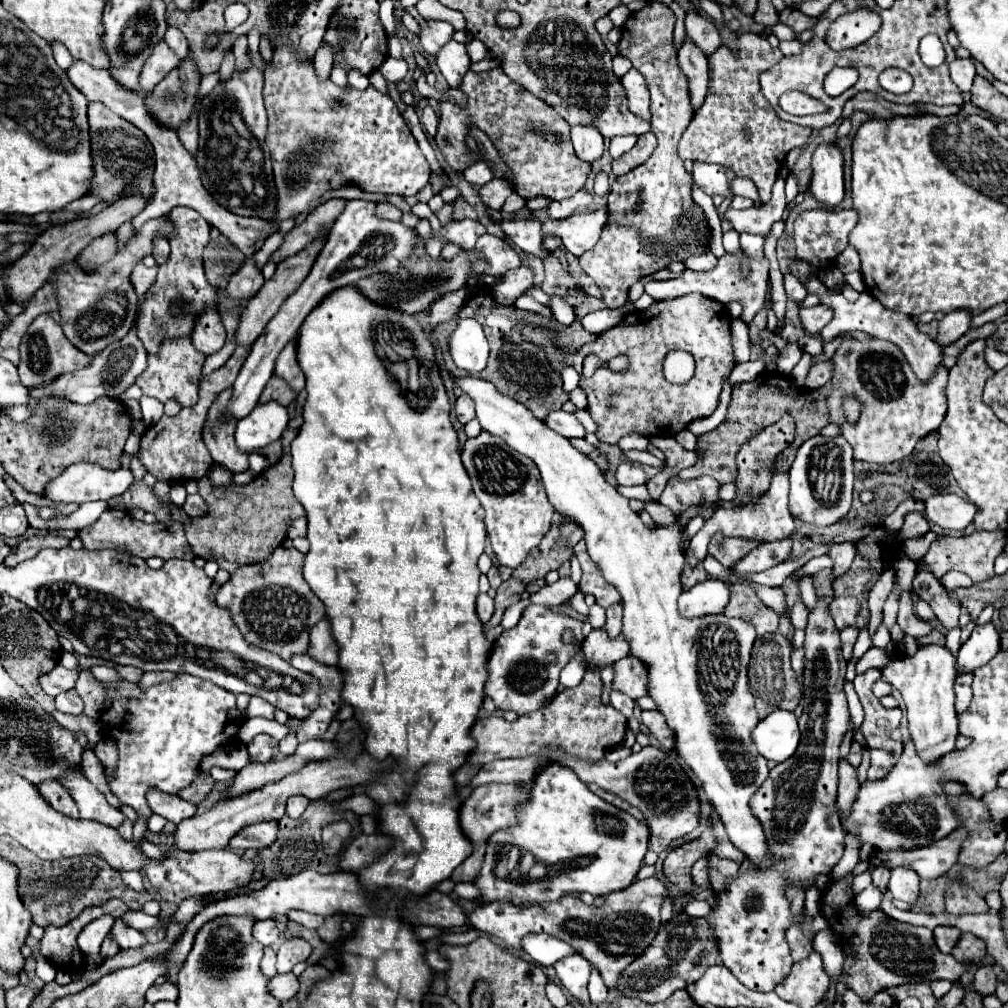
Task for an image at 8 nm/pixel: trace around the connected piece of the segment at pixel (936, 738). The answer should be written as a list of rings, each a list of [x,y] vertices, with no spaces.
[[[925,645],[911,657],[903,657],[901,661],[889,661],[883,669],[883,675],[905,699],[909,735],[919,757],[929,765],[937,763],[945,753],[951,753],[959,735],[953,693],[957,661],[951,651],[939,645]]]

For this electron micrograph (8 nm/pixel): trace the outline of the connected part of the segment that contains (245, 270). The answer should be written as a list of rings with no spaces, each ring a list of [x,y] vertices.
[[[247,257],[243,267],[229,279],[227,285],[227,295],[231,299],[249,299],[255,297],[255,293],[261,289],[265,283],[261,271],[253,265],[253,257]]]

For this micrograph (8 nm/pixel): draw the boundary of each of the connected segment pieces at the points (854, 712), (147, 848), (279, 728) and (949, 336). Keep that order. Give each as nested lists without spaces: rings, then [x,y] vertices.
[[[845,683],[845,693],[847,693],[849,709],[851,709],[851,731],[855,733],[855,731],[861,727],[865,715],[863,715],[863,707],[861,707],[859,697],[857,697],[857,693],[855,693],[855,689],[853,689],[851,683]]]
[[[145,838],[141,840],[141,848],[143,852],[151,859],[161,860],[164,857],[162,851],[159,849],[159,846],[149,842]]]
[[[254,717],[247,719],[247,721],[241,725],[237,737],[239,737],[241,743],[249,743],[249,741],[251,741],[255,735],[259,735],[259,733],[267,733],[267,735],[271,735],[273,739],[281,741],[283,737],[287,737],[287,735],[291,733],[291,727],[289,727],[287,723],[285,723],[285,725],[279,725],[275,720]]]
[[[965,309],[947,313],[947,315],[939,321],[937,341],[941,341],[943,347],[955,343],[961,335],[965,335],[965,333],[969,331],[969,323],[971,323],[971,315],[965,313]]]

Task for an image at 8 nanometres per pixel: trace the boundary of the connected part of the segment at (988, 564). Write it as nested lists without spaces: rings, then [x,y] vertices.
[[[975,531],[969,537],[941,535],[931,544],[928,552],[921,559],[921,563],[929,565],[937,579],[941,579],[949,571],[961,571],[961,573],[969,575],[975,583],[981,583],[981,581],[987,581],[995,575],[993,561],[1003,551],[1005,543],[1007,543],[1007,539],[1003,541],[1001,531],[997,531],[997,533]]]

